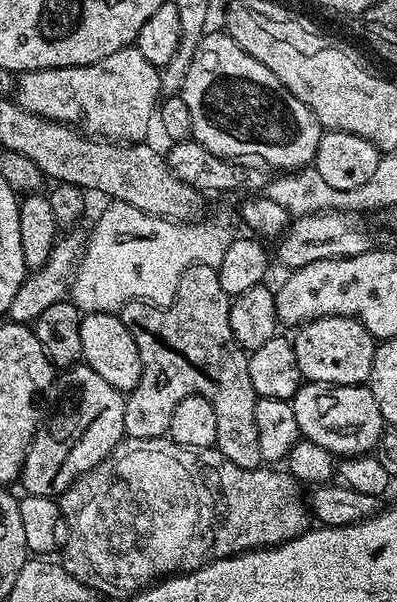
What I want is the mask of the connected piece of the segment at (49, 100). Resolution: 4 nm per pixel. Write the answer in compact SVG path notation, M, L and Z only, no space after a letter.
M137 47L121 49L96 63L37 69L23 73L16 81L16 104L47 121L60 121L95 137L142 143L156 121L156 110L162 93L159 66L148 63Z

